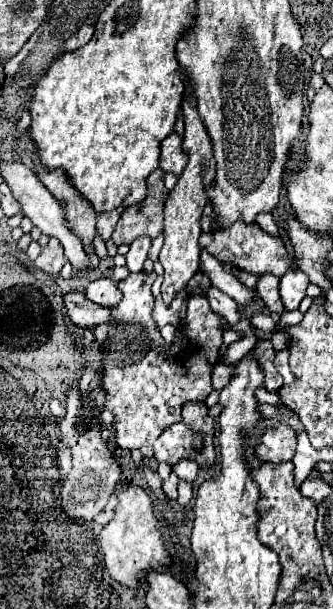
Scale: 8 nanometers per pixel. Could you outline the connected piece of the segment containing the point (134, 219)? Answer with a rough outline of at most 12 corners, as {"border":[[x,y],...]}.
{"border":[[162,171],[146,179],[146,199],[124,209],[112,241],[162,233],[168,195]]}

